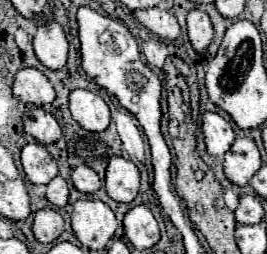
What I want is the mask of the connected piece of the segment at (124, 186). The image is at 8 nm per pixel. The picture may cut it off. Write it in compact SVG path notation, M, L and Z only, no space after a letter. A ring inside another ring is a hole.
M114 156L106 168L106 192L114 202L132 202L138 194L140 172L132 160Z

